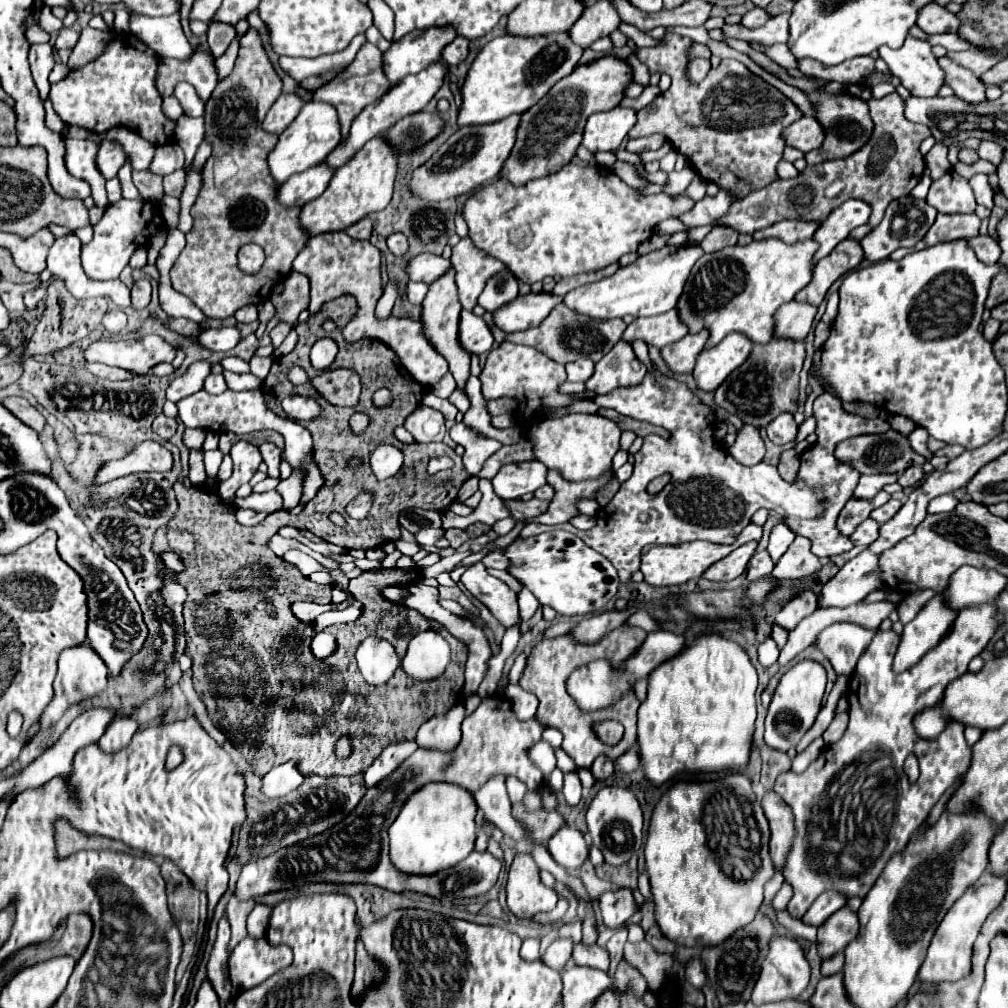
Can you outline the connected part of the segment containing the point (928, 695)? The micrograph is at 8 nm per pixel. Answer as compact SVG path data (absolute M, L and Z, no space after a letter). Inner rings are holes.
M995 602L965 606L953 630L937 648L927 652L919 664L899 674L893 672L891 666L901 636L893 630L877 630L847 688L849 726L843 738L825 748L803 774L793 774L791 770L779 774L773 790L791 806L797 830L795 848L783 872L785 882L789 882L795 892L789 902L789 914L793 918L803 918L813 900L827 888L835 888L845 896L867 896L887 860L907 846L941 794L967 772L971 748L963 738L965 726L957 720L949 720L947 728L937 738L929 740L915 732L913 718L925 708L939 704L947 684L963 676L969 662L985 650L1001 626L995 616ZM909 754L917 756L921 768L921 776L913 786L903 772L903 762ZM819 808L827 808L831 836L827 836L827 840L823 840L823 836L809 840L807 826L815 820ZM823 852L835 852L835 868L823 868Z

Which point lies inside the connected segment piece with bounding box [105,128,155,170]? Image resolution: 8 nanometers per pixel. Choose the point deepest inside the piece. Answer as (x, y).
(139, 153)

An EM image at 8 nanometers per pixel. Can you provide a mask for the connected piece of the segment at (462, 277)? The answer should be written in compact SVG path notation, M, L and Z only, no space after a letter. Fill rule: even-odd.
M461 238L461 242L453 246L451 264L455 268L459 300L466 310L473 310L487 280L507 268L501 260L495 260L493 256L479 252L471 244L471 238Z

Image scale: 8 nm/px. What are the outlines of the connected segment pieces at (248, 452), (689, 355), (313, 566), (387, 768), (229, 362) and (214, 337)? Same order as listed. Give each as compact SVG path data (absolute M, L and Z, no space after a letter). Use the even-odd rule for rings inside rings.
M239 440L231 448L231 458L233 458L233 476L229 480L221 482L221 486L219 486L219 496L227 502L233 502L235 490L241 484L249 482L261 464L261 456L259 456L257 446L245 442L245 440Z
M705 328L697 334L687 334L685 338L677 340L675 344L667 344L661 350L661 356L675 374L691 372L695 368L695 360L699 352L705 348L707 338L709 338L709 332Z
M291 550L291 552L287 552L287 554L283 556L283 560L295 564L295 566L301 570L301 574L303 574L305 578L309 578L313 572L331 572L329 568L321 566L321 564L315 562L311 556L307 556L307 554L299 552L299 550Z
M397 742L397 744L389 744L379 758L365 770L365 784L367 788L379 784L383 778L387 778L395 768L399 768L403 764L403 760L407 760L413 752L417 750L415 742Z
M225 356L221 360L221 366L225 370L231 370L231 372L249 372L249 364L241 358L235 358L235 356Z
M223 326L223 328L217 328L217 330L207 328L207 330L201 332L199 340L205 348L209 348L213 352L229 352L239 344L241 332L235 326L229 326L229 328Z

